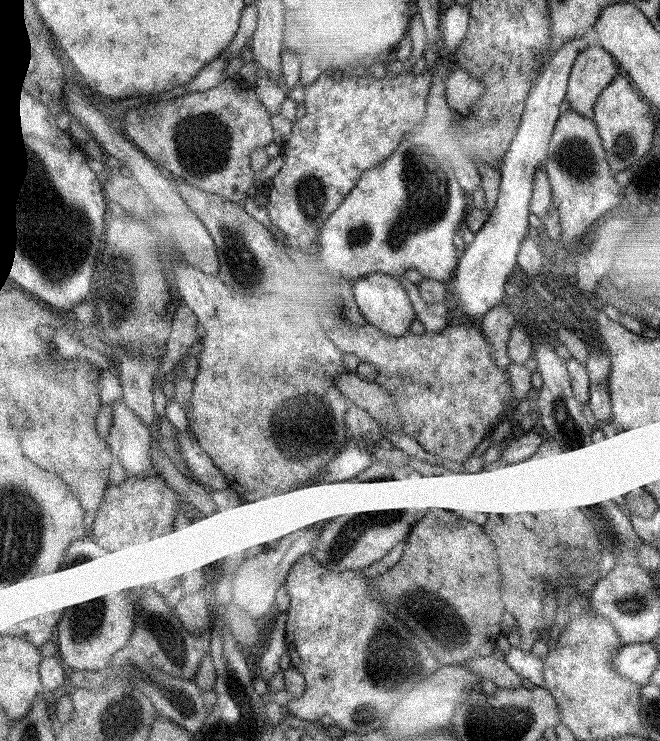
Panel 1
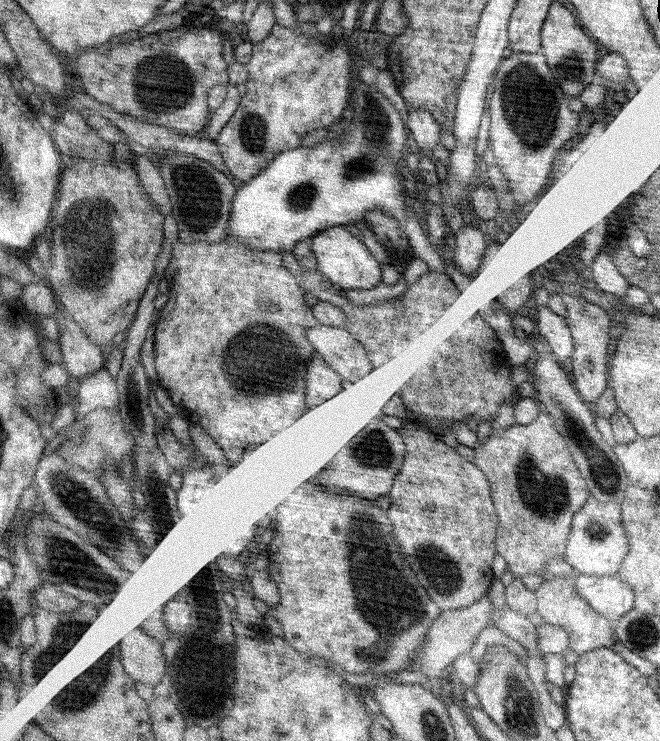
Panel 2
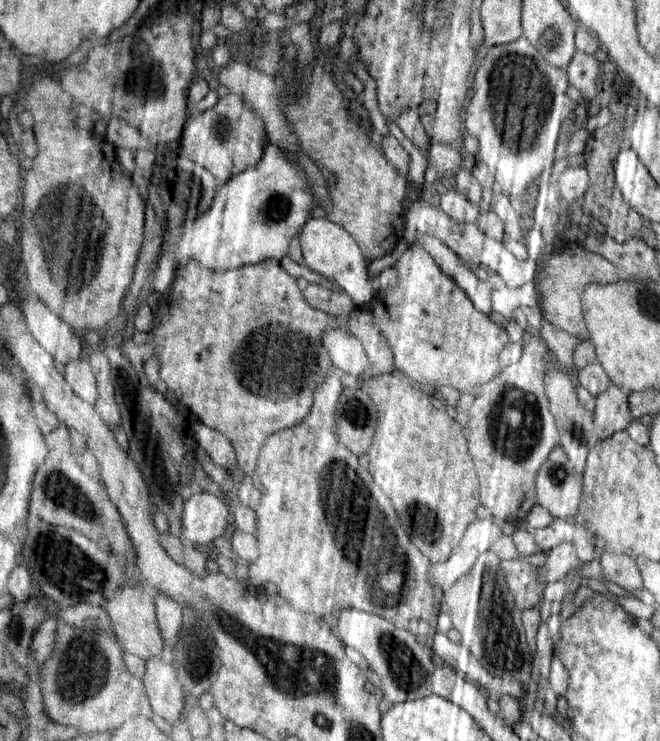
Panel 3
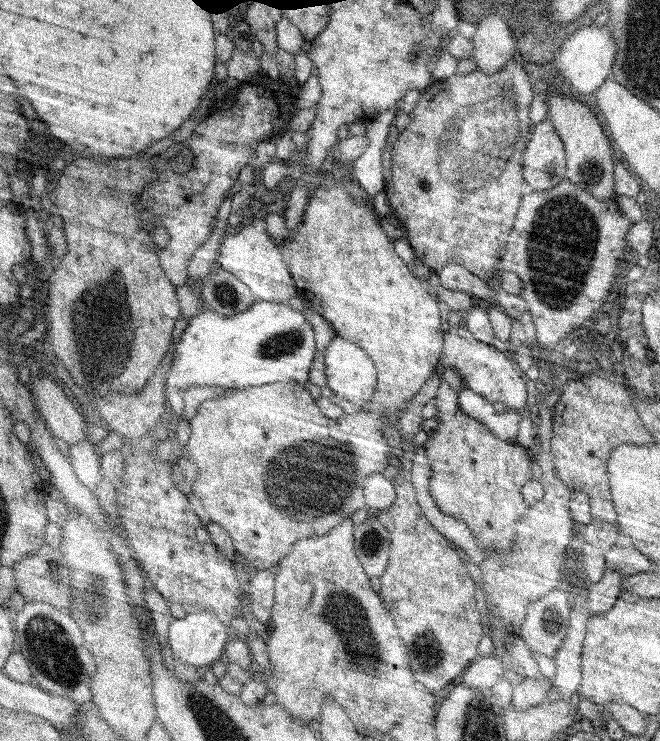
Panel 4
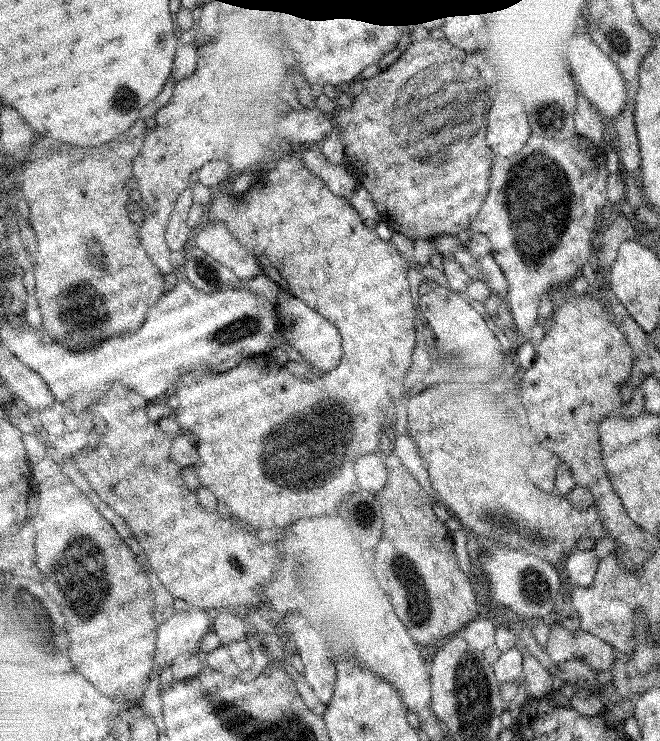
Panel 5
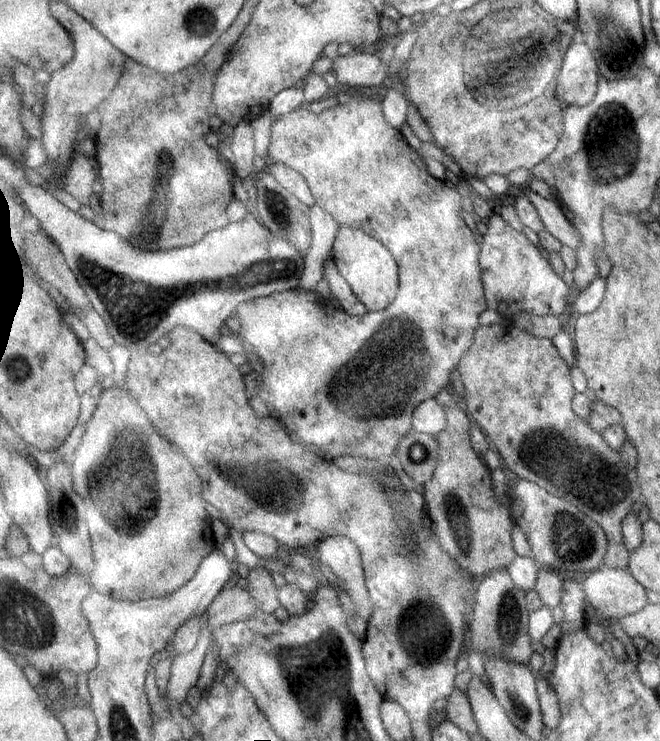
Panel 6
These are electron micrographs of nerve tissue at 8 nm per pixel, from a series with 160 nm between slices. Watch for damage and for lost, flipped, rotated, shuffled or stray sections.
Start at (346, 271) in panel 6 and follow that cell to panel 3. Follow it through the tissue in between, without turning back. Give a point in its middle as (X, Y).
(328, 249)

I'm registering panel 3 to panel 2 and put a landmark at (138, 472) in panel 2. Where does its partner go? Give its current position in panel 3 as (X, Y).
(148, 482)

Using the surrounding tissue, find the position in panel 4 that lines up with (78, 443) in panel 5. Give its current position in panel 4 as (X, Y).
(97, 459)

